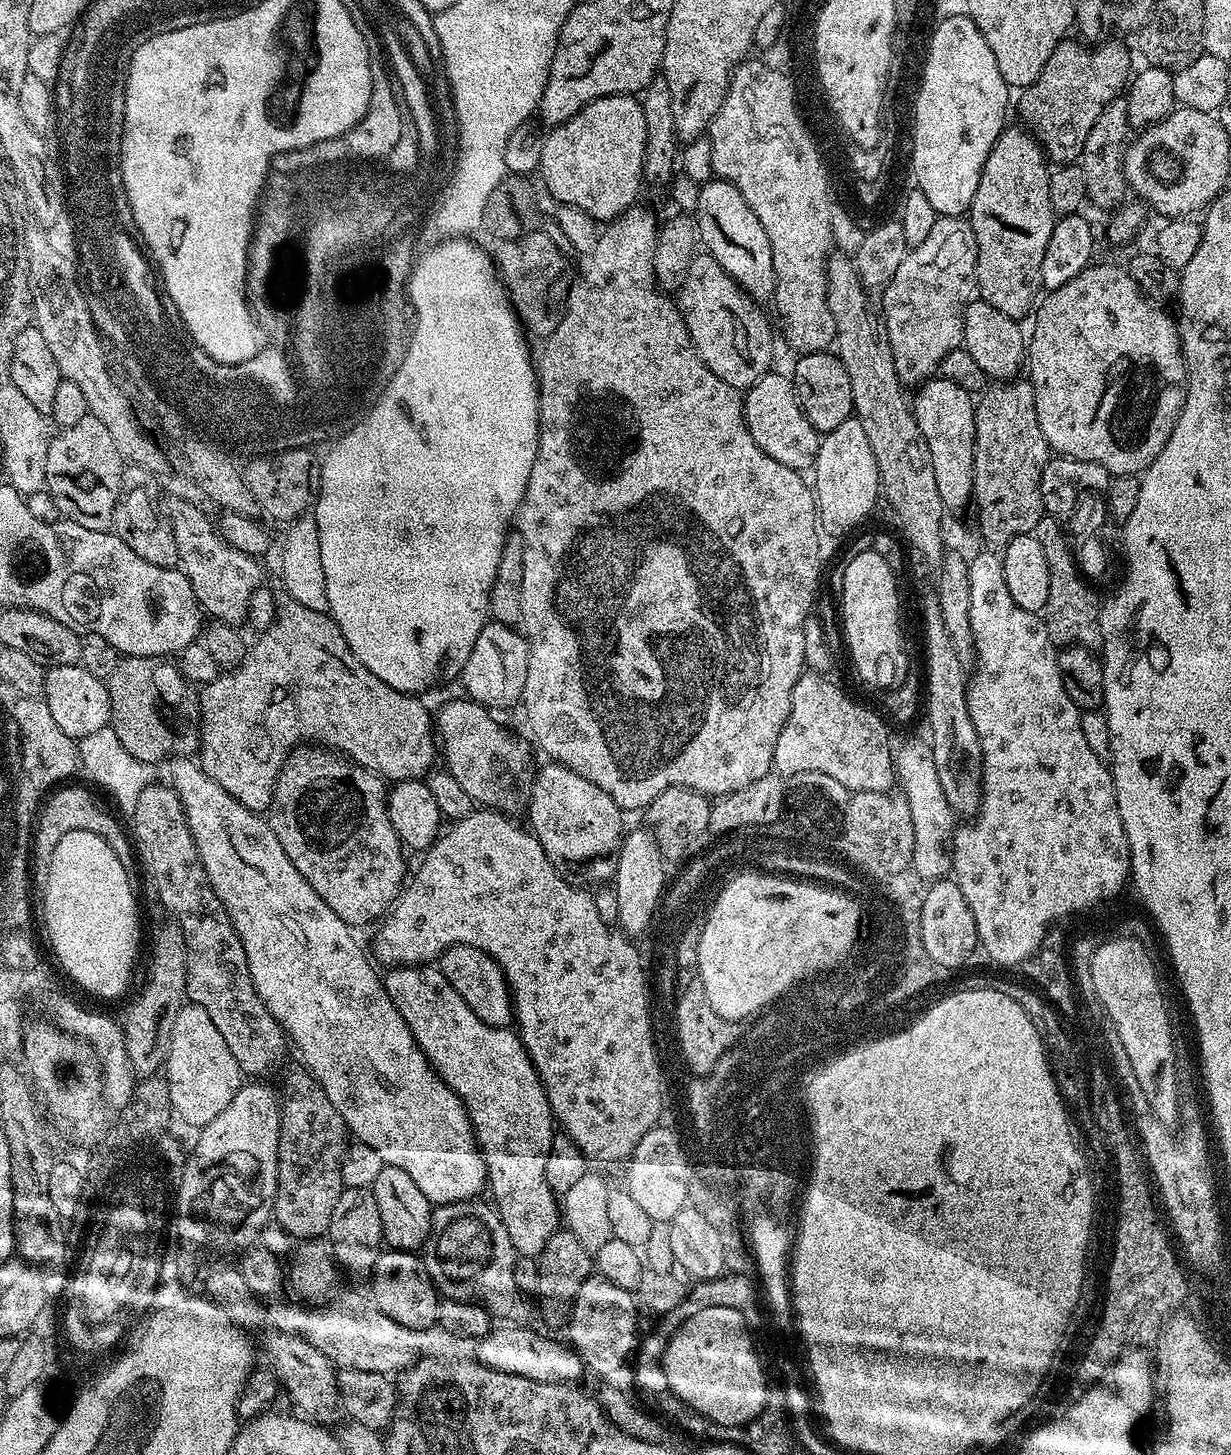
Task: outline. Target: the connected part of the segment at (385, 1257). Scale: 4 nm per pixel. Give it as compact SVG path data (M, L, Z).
M381 1251L370 1273L371 1280L370 1299L378 1311L386 1314L386 1318L394 1318L398 1326L417 1330L437 1327L438 1306L442 1297L433 1286L430 1274L424 1269L423 1259L416 1252Z

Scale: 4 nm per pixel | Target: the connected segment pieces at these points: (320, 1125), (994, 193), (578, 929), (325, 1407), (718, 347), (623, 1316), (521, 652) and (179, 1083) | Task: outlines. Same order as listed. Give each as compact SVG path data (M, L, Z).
M307 1070L300 1072L288 1072L284 1076L284 1092L282 1088L282 1099L280 1102L280 1137L278 1138L278 1162L276 1163L276 1200L272 1204L272 1215L279 1228L288 1233L296 1242L316 1242L327 1233L330 1226L330 1218L334 1218L334 1206L338 1206L338 1198L344 1193L345 1186L342 1182L342 1158L344 1149L350 1143L350 1133L348 1127L344 1125L342 1114L334 1110L334 1102L326 1098L326 1090L322 1090L320 1083L312 1077L312 1073Z
M1027 143L993 146L970 209L970 232L976 237L976 292L1017 322L1033 311L1041 295L1042 254L1058 219L1050 206L1050 161L1039 144Z
M473 810L464 815L462 819L449 823L446 830L441 831L440 835L436 837L432 847L423 853L421 860L424 861L421 862L420 869L413 876L411 873L402 895L392 905L387 915L379 921L378 927L375 929L375 931L377 930L376 937L372 940L370 952L377 965L382 964L380 966L389 968L431 965L433 962L439 961L440 955L450 946L465 944L493 956L503 968L504 976L508 982L570 982L570 972L586 972L586 960L594 954L594 950L600 944L610 944L612 938L626 938L625 933L619 927L611 927L604 921L604 916L600 913L595 898L588 893L591 891L584 886L574 886L573 881L557 872L556 867L550 862L550 858L546 858L546 850L542 850L538 838L533 836L527 827L519 828L516 822L513 822L502 812Z
M280 1326L275 1327L274 1330L275 1330L274 1335L268 1332L264 1336L264 1352L266 1355L268 1355L269 1361L267 1360L267 1363L270 1365L272 1371L276 1373L276 1379L278 1379L279 1381L279 1387L283 1389L285 1393L287 1393L289 1399L292 1400L293 1405L295 1405L297 1409L299 1409L299 1407L301 1408L301 1410L299 1409L299 1411L303 1413L303 1415L307 1417L307 1419L321 1426L331 1425L330 1423L331 1420L335 1418L336 1412L338 1416L338 1409L340 1408L340 1387L336 1385L336 1374L338 1371L337 1365L332 1364L330 1362L330 1358L326 1358L326 1354L322 1354L322 1350L318 1350L314 1346L310 1346L310 1342L304 1339L303 1336L295 1336L293 1332L285 1332L283 1327L280 1327Z
M697 254L686 270L686 278L678 289L678 307L684 315L686 330L706 366L737 390L747 390L758 378L762 378L773 367L772 364L772 328L764 317L764 312L739 288L737 281L707 254Z
M599 1274L589 1276L586 1282L582 1282L582 1290L578 1290L576 1301L572 1307L572 1316L566 1325L567 1343L580 1355L580 1361L589 1373L596 1376L612 1376L630 1357L638 1347L638 1335L636 1336L636 1300L631 1291L616 1286L606 1277Z
M489 619L482 626L478 642L474 642L474 650L470 650L470 658L466 658L462 681L468 691L465 692L467 699L475 700L489 710L519 705L526 686L527 665L528 641L513 625Z
M191 1002L185 1003L175 1019L175 1036L173 1036L172 1060L172 1097L179 1109L183 1123L203 1126L214 1122L230 1098L240 1089L242 1073L230 1046L222 1042L222 1034L210 1022L210 1014Z

